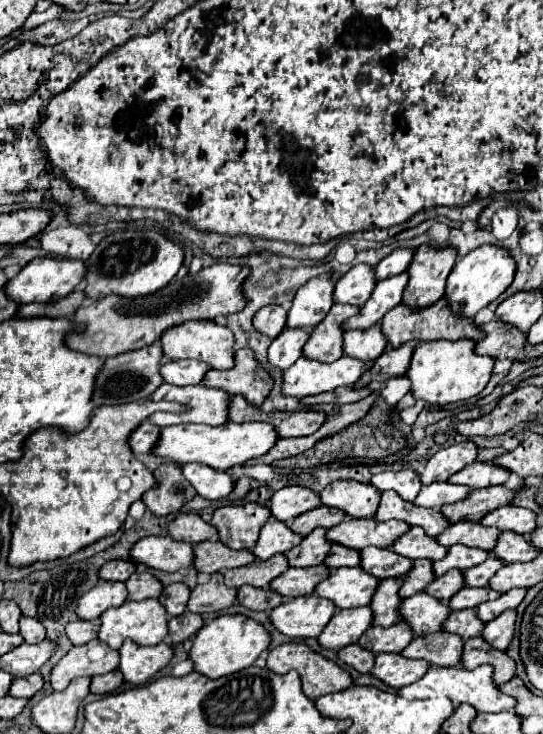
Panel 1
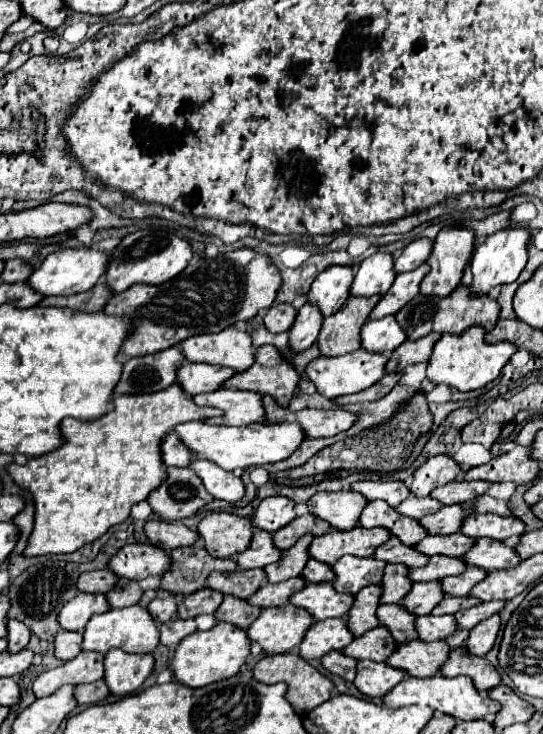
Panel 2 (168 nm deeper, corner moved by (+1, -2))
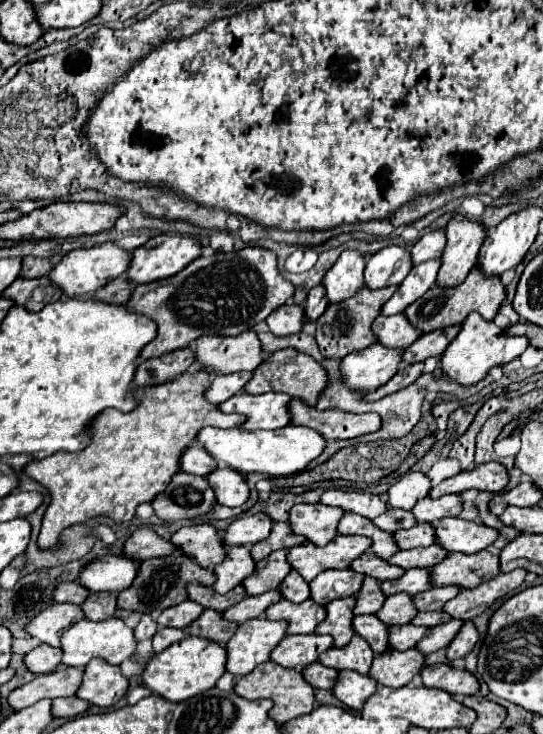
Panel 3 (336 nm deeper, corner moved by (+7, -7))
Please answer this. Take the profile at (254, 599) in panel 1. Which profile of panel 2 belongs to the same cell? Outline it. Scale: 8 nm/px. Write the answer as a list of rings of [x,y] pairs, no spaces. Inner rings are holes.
[[[225,595],[223,605],[217,611],[217,619],[247,629],[259,617],[259,613],[261,613],[261,609],[249,605],[247,601],[237,599],[237,597],[231,597],[231,595]]]

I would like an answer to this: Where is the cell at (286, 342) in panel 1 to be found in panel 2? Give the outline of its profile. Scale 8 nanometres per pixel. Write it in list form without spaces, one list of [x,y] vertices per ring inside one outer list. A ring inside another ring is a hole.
[[[303,305],[297,311],[293,327],[289,329],[289,347],[297,353],[309,349],[317,341],[317,335],[321,331],[321,321],[323,317],[319,317],[319,311],[313,305]]]

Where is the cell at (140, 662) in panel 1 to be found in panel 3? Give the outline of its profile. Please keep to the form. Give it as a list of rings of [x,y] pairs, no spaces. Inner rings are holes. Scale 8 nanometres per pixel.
[[[95,658],[85,666],[83,682],[75,696],[93,706],[109,708],[125,696],[127,686],[129,680],[121,676],[119,666],[109,666],[101,658]]]

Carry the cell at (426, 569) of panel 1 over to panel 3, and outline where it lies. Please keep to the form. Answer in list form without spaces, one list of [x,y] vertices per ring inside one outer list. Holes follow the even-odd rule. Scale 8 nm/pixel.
[[[365,578],[363,584],[361,584],[361,590],[355,596],[355,600],[357,600],[357,604],[353,608],[355,616],[359,616],[359,614],[375,614],[385,602],[385,594],[381,594],[379,582],[375,578]]]

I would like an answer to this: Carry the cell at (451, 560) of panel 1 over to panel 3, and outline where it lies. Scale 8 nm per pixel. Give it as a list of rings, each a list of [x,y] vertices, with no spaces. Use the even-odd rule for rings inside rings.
[[[413,568],[413,570],[407,570],[401,578],[381,582],[379,586],[381,586],[381,592],[385,596],[399,594],[399,592],[405,592],[405,594],[413,596],[413,594],[419,594],[419,592],[431,588],[429,570],[425,570],[425,568]]]

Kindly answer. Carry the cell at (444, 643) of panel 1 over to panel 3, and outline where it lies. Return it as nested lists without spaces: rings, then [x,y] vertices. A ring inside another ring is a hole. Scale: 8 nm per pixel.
[[[387,650],[373,656],[373,666],[369,670],[369,676],[383,686],[389,688],[401,688],[411,682],[415,674],[421,672],[425,662],[423,654],[417,654],[417,650]]]

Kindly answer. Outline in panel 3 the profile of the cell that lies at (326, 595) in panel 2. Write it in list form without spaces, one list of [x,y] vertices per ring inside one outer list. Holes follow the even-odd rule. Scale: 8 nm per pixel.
[[[279,600],[263,614],[267,620],[285,620],[287,634],[313,634],[321,618],[325,618],[325,608],[317,606],[313,600],[305,600],[301,604]]]

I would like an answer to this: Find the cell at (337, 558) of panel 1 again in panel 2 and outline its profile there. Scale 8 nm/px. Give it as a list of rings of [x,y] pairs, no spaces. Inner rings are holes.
[[[309,559],[307,567],[303,569],[301,575],[307,577],[309,583],[325,583],[325,581],[329,583],[329,581],[335,579],[333,567],[327,565],[327,563],[323,563],[323,561],[317,561],[317,559]]]

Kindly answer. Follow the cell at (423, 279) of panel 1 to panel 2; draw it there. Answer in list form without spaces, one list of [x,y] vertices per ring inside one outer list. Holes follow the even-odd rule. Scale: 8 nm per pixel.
[[[443,227],[427,259],[429,273],[419,285],[421,295],[447,297],[457,285],[473,253],[475,235],[467,227]]]

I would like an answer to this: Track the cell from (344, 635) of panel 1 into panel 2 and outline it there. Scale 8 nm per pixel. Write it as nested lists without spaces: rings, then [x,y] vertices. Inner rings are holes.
[[[327,619],[317,621],[307,631],[303,643],[299,645],[299,655],[307,661],[321,659],[329,651],[341,651],[353,641],[353,633],[347,625],[347,619]]]

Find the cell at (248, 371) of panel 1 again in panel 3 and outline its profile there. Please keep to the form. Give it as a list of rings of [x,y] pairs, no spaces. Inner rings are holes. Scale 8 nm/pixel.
[[[279,350],[265,358],[265,362],[255,370],[253,378],[245,386],[245,392],[249,394],[263,394],[263,392],[289,392],[293,398],[303,398],[309,406],[315,406],[321,392],[327,386],[327,370],[315,362],[311,356],[299,352],[299,350]]]

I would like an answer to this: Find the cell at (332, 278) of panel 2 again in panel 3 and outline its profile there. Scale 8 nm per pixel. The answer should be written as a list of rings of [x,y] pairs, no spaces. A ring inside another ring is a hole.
[[[345,250],[325,274],[323,286],[327,288],[329,302],[341,302],[351,298],[363,286],[363,270],[367,256],[359,250]]]

